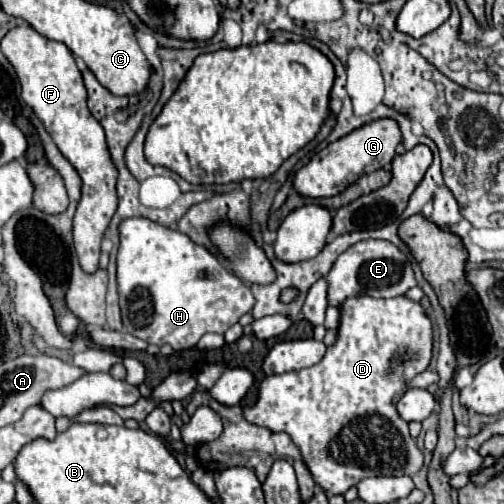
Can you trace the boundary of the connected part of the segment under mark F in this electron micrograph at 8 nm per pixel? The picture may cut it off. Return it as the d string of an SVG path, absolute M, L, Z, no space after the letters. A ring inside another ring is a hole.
M32 26L12 28L2 38L2 52L16 70L24 102L38 114L60 152L74 164L74 168L82 176L82 198L74 216L74 244L80 266L86 272L94 272L98 268L104 230L108 228L118 206L118 170L110 160L110 150L106 148L102 124L98 124L98 120L90 116L90 108L86 104L88 92L82 80L82 72L78 70L76 60L64 42L48 40Z

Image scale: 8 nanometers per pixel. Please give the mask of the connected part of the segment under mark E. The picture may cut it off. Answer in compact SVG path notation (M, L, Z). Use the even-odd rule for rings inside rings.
M362 240L350 246L338 256L328 280L328 302L330 306L340 306L348 296L368 294L374 298L394 298L406 294L418 282L414 278L414 268L410 258L390 240Z

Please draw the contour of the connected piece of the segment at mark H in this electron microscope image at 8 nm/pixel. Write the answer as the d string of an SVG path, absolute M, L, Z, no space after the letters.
M128 218L120 224L120 246L116 262L124 332L138 336L150 344L162 346L164 342L168 342L174 350L194 348L202 334L224 334L240 320L242 314L250 312L254 306L252 290L240 278L228 272L206 246L200 246L192 242L186 234L170 230L148 218Z

